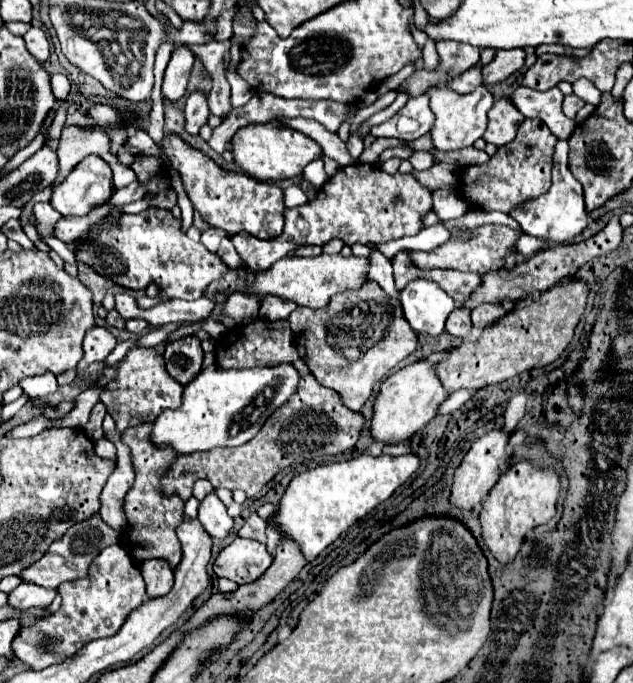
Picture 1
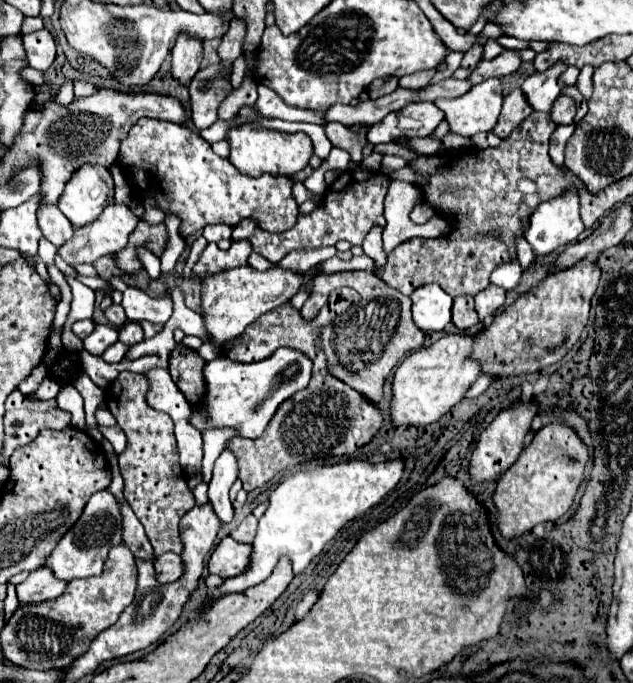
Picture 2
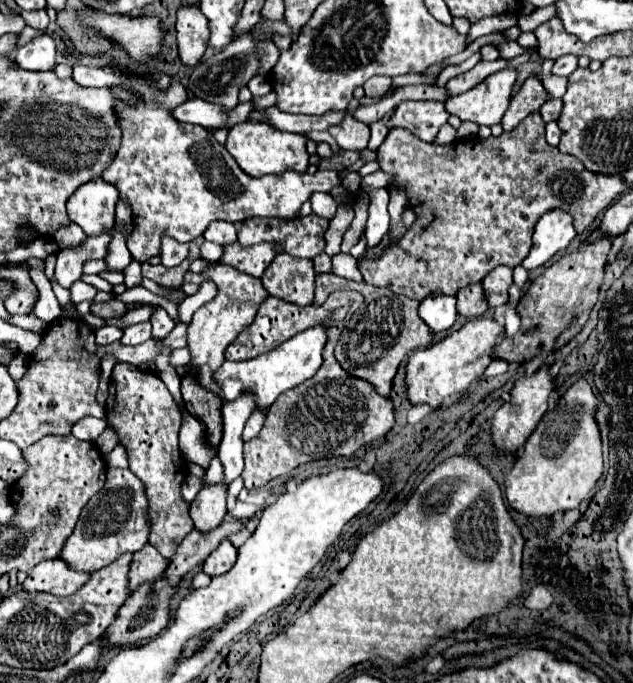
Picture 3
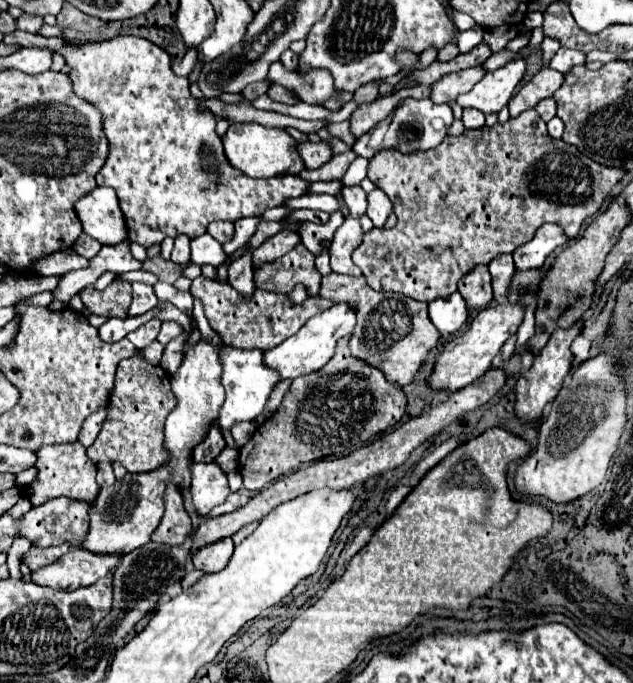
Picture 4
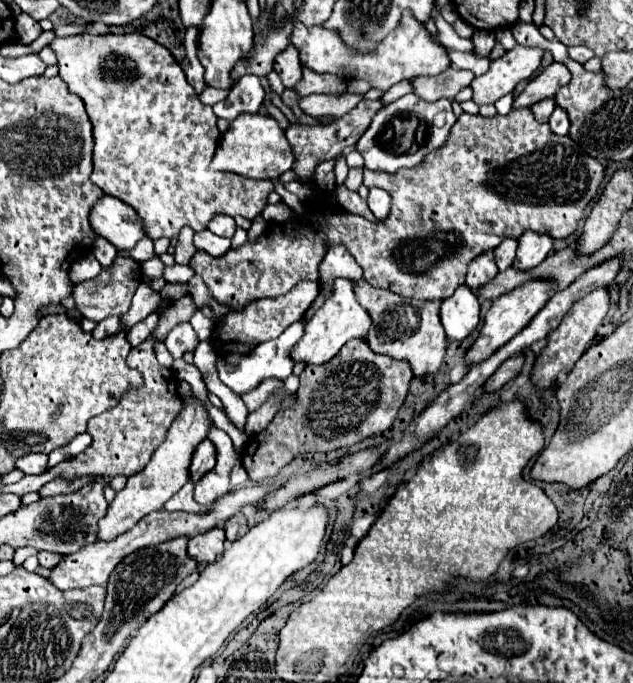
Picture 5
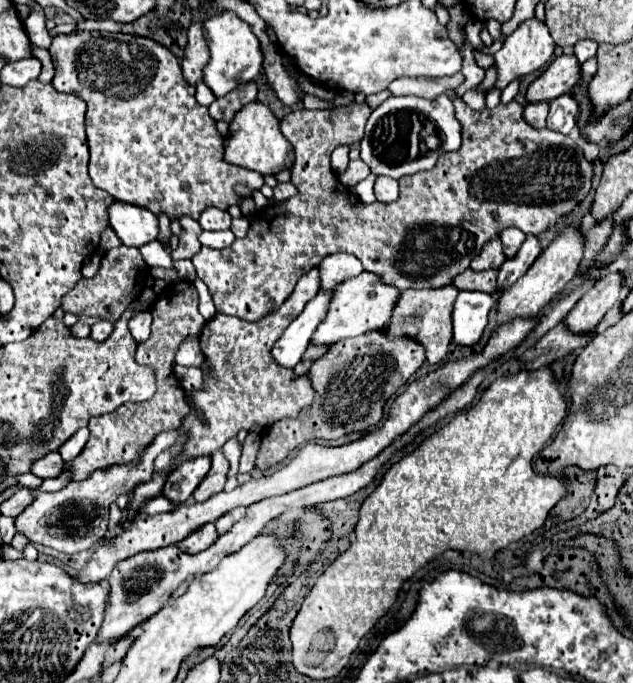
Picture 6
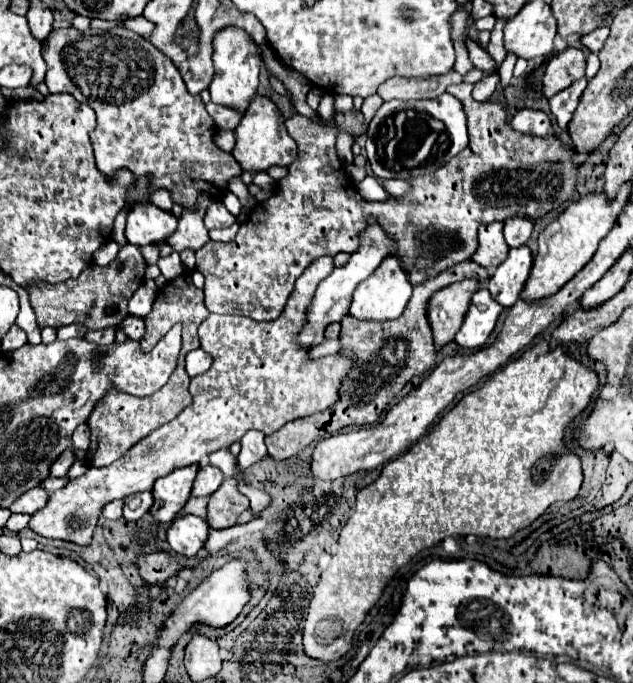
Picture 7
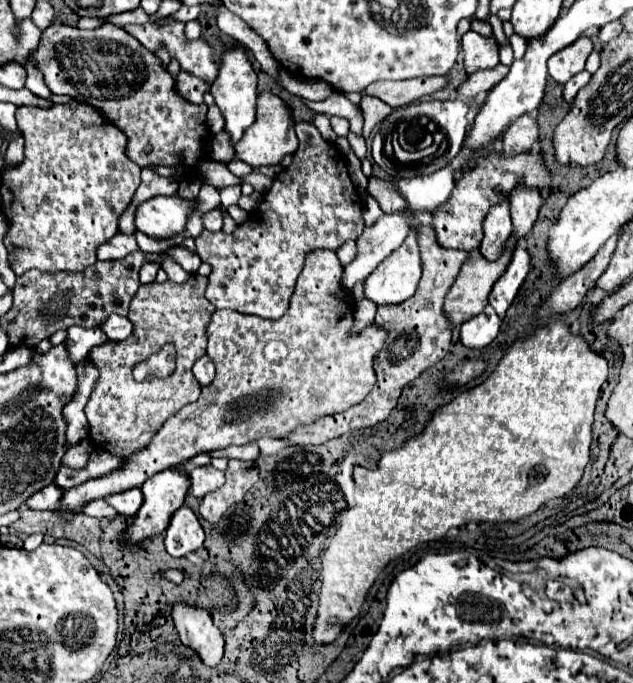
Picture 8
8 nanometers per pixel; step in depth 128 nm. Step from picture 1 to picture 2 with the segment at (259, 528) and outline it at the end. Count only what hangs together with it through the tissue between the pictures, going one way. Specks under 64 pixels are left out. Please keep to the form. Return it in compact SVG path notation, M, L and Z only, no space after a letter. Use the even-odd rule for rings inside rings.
M250 514L244 518L244 522L236 530L232 530L230 536L238 542L252 542L256 536L256 528L258 528L258 520L254 514Z

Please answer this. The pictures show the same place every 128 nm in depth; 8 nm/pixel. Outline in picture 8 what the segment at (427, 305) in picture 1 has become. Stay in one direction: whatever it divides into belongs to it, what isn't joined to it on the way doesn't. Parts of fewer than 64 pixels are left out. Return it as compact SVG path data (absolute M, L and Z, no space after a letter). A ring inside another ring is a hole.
M486 304L486 308L478 316L460 326L460 342L468 348L484 348L498 336L500 322L502 320L494 312L494 308Z

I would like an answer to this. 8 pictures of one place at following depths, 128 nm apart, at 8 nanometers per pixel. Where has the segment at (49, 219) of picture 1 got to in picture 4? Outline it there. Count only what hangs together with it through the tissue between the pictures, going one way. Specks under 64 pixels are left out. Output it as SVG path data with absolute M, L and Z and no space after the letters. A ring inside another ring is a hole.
M82 234L82 236L78 236L78 240L76 240L76 244L74 244L74 250L80 254L80 256L84 256L84 258L92 258L92 256L96 256L96 252L100 252L100 248L102 248L102 244L98 242L98 240L92 240L88 234Z

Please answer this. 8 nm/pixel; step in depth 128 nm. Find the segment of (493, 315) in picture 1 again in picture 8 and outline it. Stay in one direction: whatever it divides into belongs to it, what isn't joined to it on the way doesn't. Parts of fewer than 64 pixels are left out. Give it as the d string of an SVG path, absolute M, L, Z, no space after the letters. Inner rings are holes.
M520 184L516 186L516 190L510 194L512 238L524 240L530 234L538 218L540 206L542 206L542 196L536 188L520 188Z

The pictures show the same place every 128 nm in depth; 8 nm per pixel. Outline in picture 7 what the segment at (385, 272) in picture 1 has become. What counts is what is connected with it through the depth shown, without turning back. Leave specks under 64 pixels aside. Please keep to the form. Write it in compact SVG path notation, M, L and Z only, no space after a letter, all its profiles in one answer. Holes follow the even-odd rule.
M401 179L385 180L384 188L390 196L402 196L404 192L408 192L408 184L406 184L406 180Z

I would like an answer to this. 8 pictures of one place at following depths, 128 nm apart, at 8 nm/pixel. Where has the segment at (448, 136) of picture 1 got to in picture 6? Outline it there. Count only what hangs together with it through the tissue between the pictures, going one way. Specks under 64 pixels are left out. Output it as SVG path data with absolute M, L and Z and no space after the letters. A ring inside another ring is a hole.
M536 18L520 24L518 30L510 34L504 46L494 54L494 66L498 74L494 88L504 90L512 80L538 70L550 60L550 56L554 54L554 46L556 44L546 24L538 22Z

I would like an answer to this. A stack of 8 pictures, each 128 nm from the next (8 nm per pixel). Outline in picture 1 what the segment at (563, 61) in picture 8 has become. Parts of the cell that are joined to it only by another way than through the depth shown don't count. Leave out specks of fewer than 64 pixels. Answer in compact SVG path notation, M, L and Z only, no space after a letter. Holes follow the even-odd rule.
M500 98L488 112L488 128L484 132L484 140L494 146L510 144L516 138L518 126L524 122L524 116L518 108L512 106L508 98Z

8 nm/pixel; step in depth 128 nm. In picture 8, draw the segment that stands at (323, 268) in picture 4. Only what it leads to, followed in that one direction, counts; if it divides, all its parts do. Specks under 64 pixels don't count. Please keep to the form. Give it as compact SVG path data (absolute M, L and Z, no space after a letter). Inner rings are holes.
M410 232L406 236L406 240L402 242L402 246L398 250L394 250L364 282L364 298L374 302L376 306L396 306L402 304L404 300L412 298L418 282L422 276L422 264L420 264L420 252L418 252L418 240L416 240L416 232Z

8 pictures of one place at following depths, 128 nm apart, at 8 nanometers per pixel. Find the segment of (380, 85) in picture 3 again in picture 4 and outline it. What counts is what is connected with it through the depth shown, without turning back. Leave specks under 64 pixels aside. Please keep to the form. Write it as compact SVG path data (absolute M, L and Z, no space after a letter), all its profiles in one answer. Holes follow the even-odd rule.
M368 82L364 86L360 86L356 92L354 92L354 100L358 104L364 104L364 102L374 102L378 98L378 84L376 82Z

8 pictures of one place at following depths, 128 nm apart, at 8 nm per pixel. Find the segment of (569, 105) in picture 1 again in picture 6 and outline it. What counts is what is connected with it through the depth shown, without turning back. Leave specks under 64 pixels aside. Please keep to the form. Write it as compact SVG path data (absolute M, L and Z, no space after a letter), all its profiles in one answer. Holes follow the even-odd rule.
M536 102L536 104L526 104L524 106L524 118L530 126L534 128L544 128L546 126L546 116L548 116L548 102Z

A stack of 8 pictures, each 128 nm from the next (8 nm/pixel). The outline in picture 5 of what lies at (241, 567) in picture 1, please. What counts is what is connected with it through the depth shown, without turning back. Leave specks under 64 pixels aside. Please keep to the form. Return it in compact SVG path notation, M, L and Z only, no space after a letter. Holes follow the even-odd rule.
M216 526L216 528L208 530L206 534L192 536L188 542L188 554L198 564L216 562L216 558L222 556L222 552L224 552L224 540L226 540L224 530Z

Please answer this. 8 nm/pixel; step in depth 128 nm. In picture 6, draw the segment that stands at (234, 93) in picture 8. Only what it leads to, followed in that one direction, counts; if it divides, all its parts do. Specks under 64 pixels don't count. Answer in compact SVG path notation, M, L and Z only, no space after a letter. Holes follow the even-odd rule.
M220 12L220 14L206 20L204 32L206 32L206 40L208 40L210 60L208 60L208 66L204 68L202 82L218 98L226 96L228 92L232 92L240 84L258 76L258 72L262 68L262 50L260 50L258 38L254 36L252 28L244 20L240 20L234 12Z

